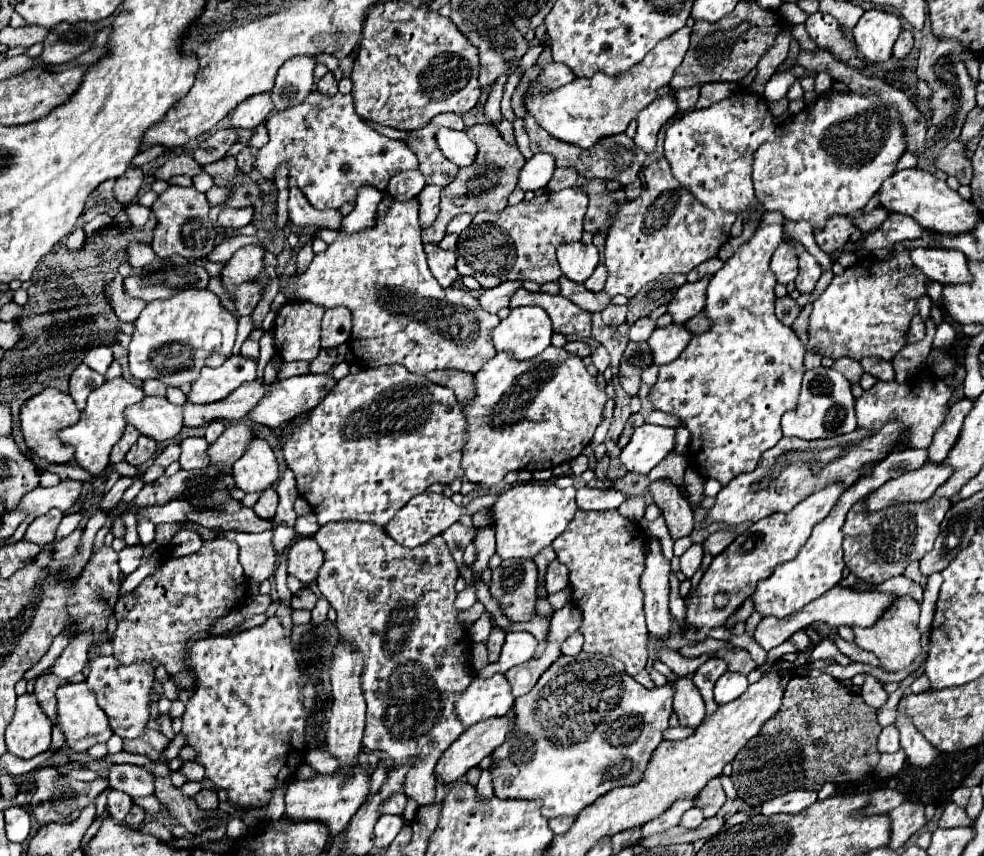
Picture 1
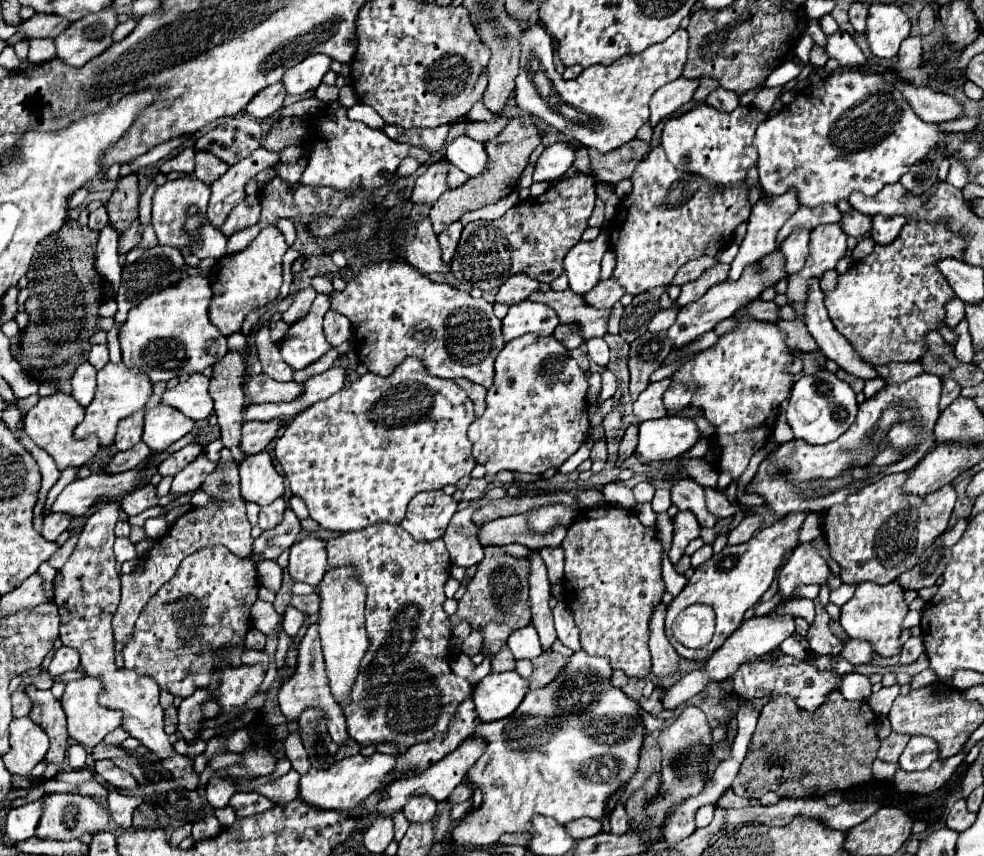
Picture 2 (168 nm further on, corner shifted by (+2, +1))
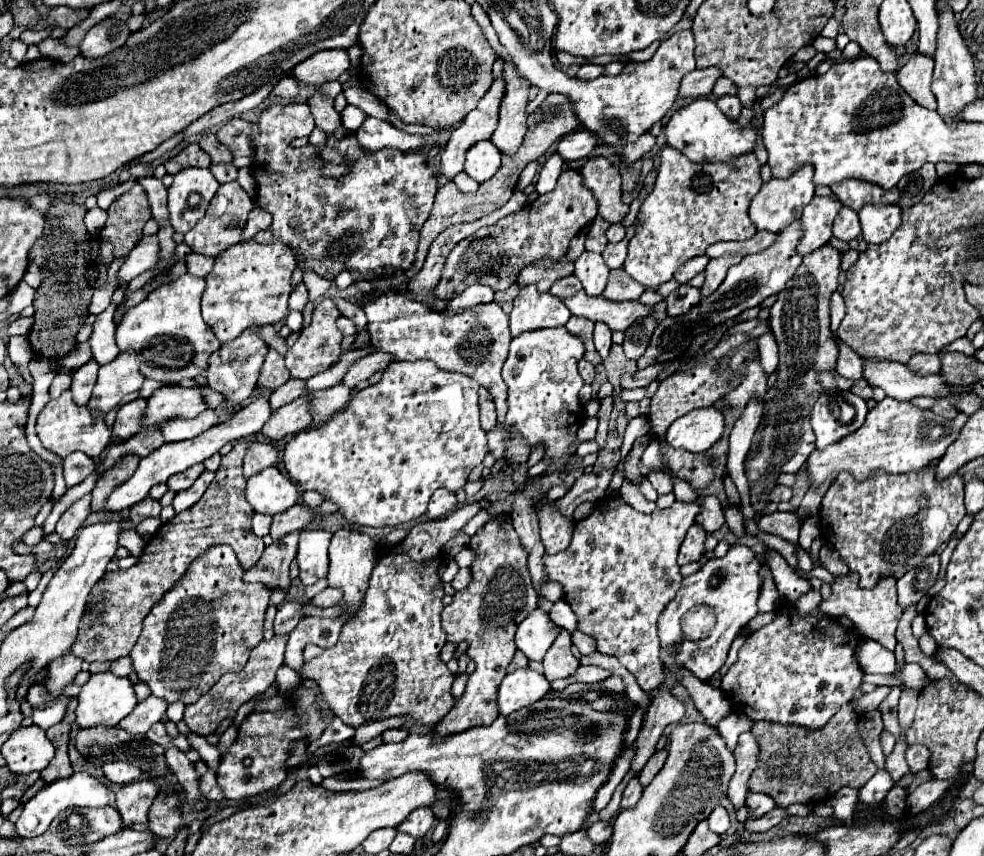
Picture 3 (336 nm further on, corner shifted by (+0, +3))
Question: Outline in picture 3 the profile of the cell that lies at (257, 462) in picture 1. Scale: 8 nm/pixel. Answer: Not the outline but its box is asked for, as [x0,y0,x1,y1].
[246,468,300,516]

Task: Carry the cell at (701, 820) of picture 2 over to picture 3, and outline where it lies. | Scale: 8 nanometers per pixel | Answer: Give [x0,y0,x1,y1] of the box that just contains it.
[708,806,732,834]

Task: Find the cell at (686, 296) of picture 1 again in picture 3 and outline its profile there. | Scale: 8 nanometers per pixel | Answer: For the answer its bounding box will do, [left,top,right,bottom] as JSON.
[702,256,740,296]

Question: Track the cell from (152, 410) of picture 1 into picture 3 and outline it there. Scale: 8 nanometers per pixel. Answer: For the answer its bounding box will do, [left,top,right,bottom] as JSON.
[160,410,220,442]

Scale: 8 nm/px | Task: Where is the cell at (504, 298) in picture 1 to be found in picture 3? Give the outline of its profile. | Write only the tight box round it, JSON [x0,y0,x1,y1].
[518,256,574,292]

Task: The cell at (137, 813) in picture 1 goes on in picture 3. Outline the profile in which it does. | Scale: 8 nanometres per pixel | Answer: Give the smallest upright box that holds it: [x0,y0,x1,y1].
[148,794,182,838]

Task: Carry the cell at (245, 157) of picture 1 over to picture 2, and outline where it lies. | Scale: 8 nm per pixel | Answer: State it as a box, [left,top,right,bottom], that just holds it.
[208,148,278,228]

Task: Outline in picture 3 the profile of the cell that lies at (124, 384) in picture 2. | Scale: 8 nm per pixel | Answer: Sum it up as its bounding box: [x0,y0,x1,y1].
[88,352,144,414]

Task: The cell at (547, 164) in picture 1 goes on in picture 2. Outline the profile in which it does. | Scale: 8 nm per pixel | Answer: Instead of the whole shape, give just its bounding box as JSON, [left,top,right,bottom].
[534,142,574,182]

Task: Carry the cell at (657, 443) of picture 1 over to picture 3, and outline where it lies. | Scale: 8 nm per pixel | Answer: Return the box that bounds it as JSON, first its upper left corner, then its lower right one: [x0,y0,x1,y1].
[666,408,724,452]

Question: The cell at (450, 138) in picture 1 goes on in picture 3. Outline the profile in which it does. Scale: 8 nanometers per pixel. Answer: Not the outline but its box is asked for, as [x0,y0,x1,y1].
[464,140,500,184]

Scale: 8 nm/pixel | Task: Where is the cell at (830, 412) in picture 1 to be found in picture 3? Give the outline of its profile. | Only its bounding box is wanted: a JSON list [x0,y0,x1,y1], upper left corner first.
[812,390,868,450]

